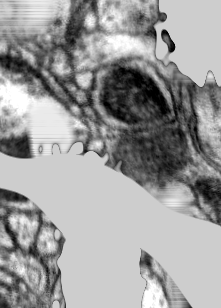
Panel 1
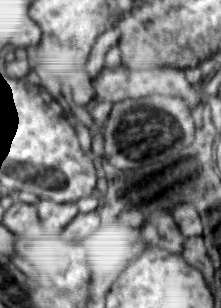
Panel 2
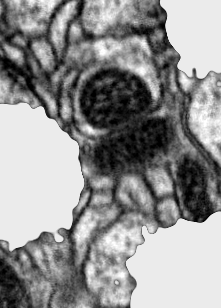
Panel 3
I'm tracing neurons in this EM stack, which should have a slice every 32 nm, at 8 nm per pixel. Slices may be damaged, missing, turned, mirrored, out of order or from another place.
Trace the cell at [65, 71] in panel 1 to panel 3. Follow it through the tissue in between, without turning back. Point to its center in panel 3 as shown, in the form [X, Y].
[43, 51]

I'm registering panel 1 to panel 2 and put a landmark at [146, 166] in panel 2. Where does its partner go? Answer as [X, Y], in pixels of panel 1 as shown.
[136, 129]

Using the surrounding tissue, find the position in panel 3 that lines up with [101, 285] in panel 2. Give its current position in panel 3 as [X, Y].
[78, 254]

